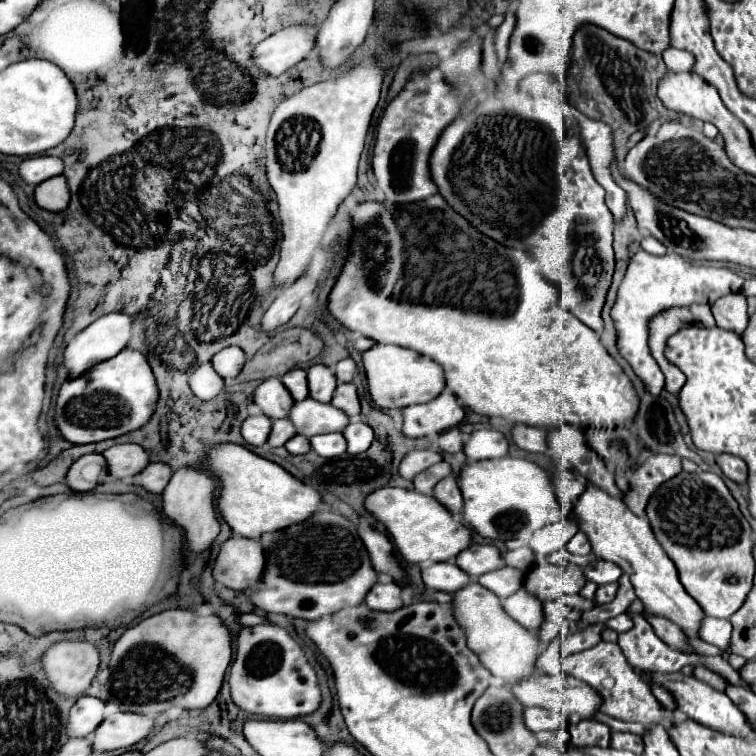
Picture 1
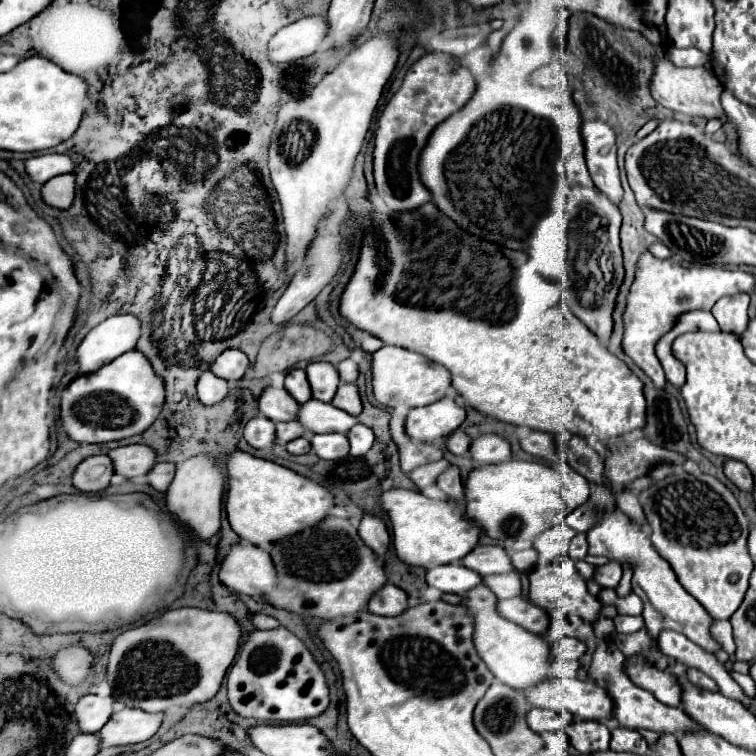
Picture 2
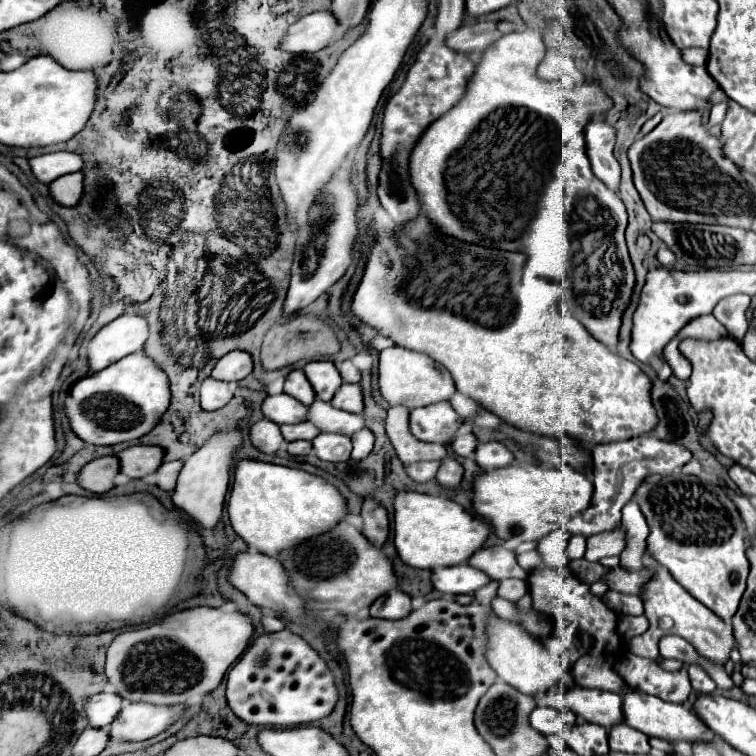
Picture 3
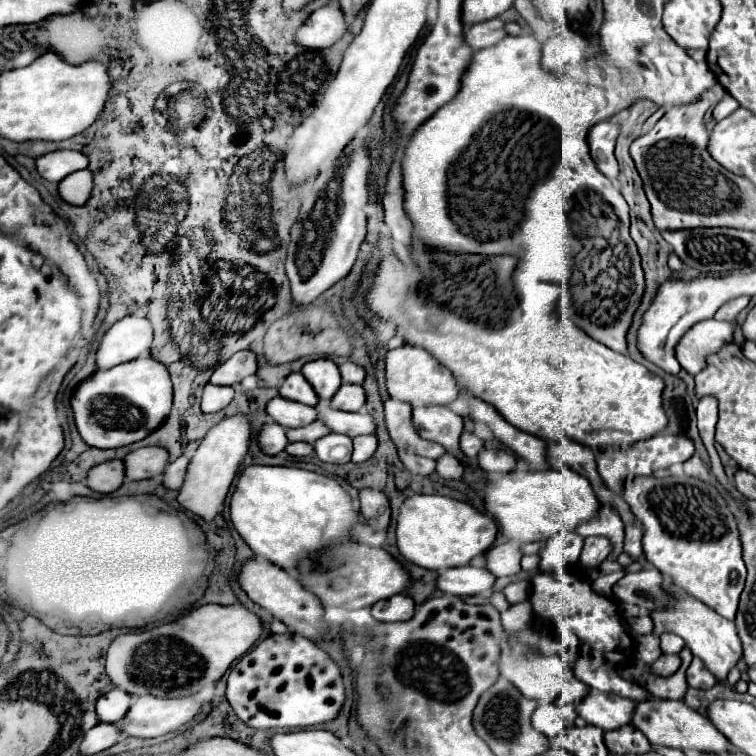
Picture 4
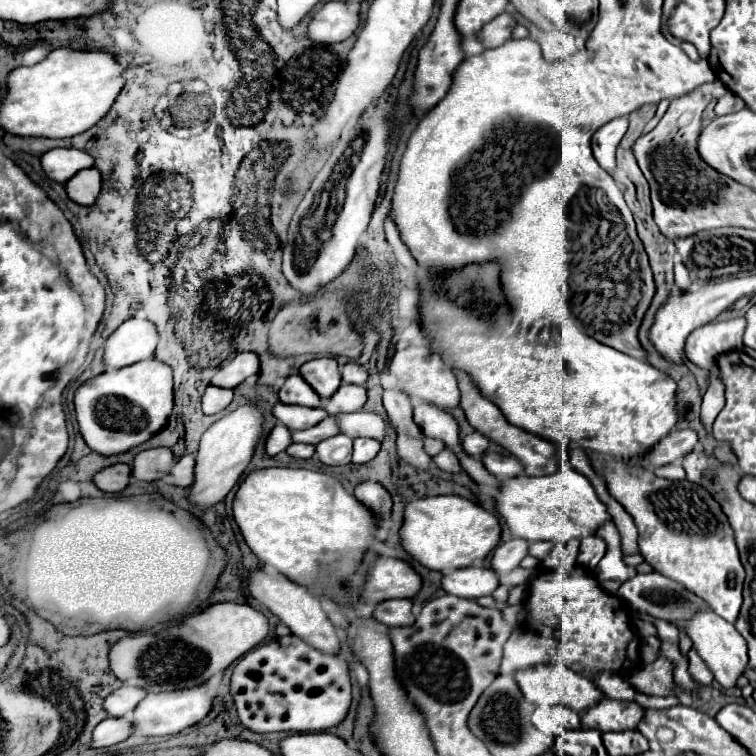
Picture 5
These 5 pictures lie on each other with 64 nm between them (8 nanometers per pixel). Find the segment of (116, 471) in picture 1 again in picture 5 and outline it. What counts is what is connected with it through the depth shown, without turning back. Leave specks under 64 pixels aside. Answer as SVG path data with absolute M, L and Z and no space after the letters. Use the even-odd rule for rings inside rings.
M150 448L142 450L132 460L132 478L136 480L160 480L170 472L174 456L168 448Z

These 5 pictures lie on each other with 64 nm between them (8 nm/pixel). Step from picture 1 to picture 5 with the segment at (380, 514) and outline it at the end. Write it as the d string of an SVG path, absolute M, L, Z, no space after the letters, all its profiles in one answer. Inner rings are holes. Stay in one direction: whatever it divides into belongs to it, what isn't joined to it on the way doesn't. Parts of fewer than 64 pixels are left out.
M430 496L406 504L400 540L402 548L422 566L446 572L472 566L476 560L484 560L500 542L500 524L494 514L466 498Z

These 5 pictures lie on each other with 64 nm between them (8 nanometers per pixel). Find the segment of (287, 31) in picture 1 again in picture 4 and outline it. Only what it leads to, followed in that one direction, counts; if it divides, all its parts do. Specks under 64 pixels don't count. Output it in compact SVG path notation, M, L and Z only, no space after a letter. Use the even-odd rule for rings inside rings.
M324 6L312 12L306 22L296 30L294 44L312 50L330 48L338 42L348 30L348 18L342 14L338 6Z

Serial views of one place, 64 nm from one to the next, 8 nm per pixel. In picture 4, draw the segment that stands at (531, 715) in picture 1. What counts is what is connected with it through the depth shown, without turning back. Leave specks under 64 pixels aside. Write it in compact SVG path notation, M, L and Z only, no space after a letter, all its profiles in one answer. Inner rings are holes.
M548 704L548 706L538 706L532 714L532 726L538 732L544 732L548 736L558 736L564 728L572 728L576 720L576 710L572 706L558 706L558 704Z

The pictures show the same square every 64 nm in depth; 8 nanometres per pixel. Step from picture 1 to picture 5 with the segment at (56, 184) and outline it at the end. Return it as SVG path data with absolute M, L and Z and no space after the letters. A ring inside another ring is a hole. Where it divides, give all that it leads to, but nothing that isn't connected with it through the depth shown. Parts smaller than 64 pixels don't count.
M96 168L80 170L76 176L72 176L72 180L64 184L68 198L82 206L94 204L96 196L100 194L100 186L102 186L102 176Z

